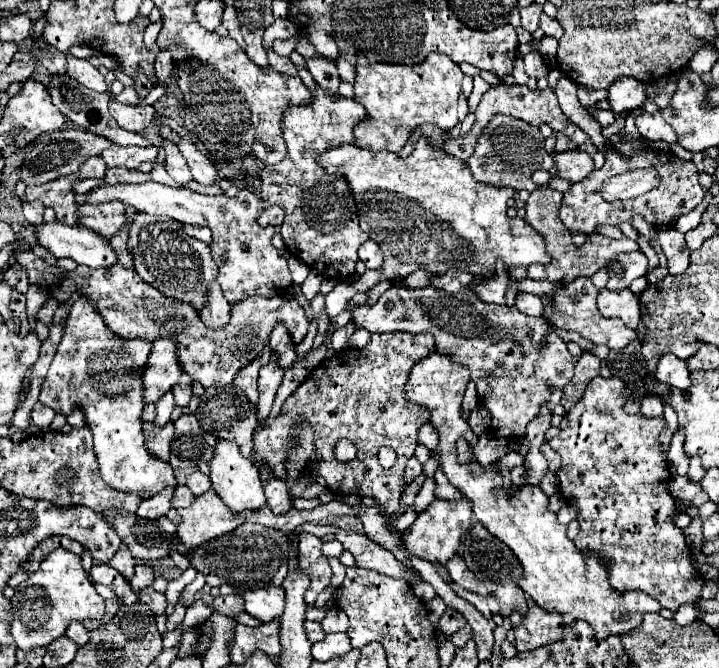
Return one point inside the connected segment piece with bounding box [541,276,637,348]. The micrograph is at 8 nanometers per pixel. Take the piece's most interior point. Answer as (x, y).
(572, 306)

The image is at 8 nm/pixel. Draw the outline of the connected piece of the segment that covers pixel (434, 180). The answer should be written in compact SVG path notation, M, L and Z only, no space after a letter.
M420 137L414 151L406 158L400 158L395 152L379 150L371 152L369 148L359 148L354 144L341 144L329 152L325 152L319 164L329 174L343 174L355 194L359 222L365 232L375 240L385 254L385 262L379 270L363 274L357 283L338 281L337 286L325 296L325 310L329 320L341 314L349 300L355 294L366 293L381 280L391 280L395 276L409 276L417 270L425 270L431 274L445 274L451 268L479 274L483 278L495 274L495 264L503 262L509 270L515 266L529 264L551 264L551 256L545 250L545 240L539 232L535 232L523 218L507 216L507 202L515 196L513 188L495 188L485 182L477 182L471 176L471 170L465 160L447 156L435 148L431 148L425 137Z

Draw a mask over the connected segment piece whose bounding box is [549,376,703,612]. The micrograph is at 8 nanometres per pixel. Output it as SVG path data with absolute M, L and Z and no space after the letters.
M593 378L587 384L583 398L571 408L567 414L569 426L561 430L555 438L549 440L549 446L561 456L563 464L557 472L559 488L563 498L577 508L577 522L581 526L575 544L581 550L597 552L609 566L611 586L619 592L625 590L641 590L653 596L663 608L675 612L681 604L697 602L701 598L703 576L697 568L693 568L693 556L685 542L685 534L679 526L675 526L673 518L679 512L673 496L669 494L669 484L663 480L671 480L667 454L659 442L661 430L665 430L667 422L663 416L647 418L639 414L627 414L623 392L627 384L619 378Z

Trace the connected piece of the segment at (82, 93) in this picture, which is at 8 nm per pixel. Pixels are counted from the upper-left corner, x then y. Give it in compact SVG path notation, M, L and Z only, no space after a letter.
M53 74L49 84L49 94L51 98L55 100L55 106L71 120L75 122L77 126L83 126L85 130L89 132L95 132L99 136L105 136L109 138L111 142L119 144L119 146L151 146L149 140L145 140L143 136L139 134L133 134L133 132L127 132L123 128L119 128L119 124L113 120L113 116L109 114L109 96L107 94L99 94L99 92L91 92L89 88L83 88L83 84L79 84L77 80L71 80L71 76L67 74Z

